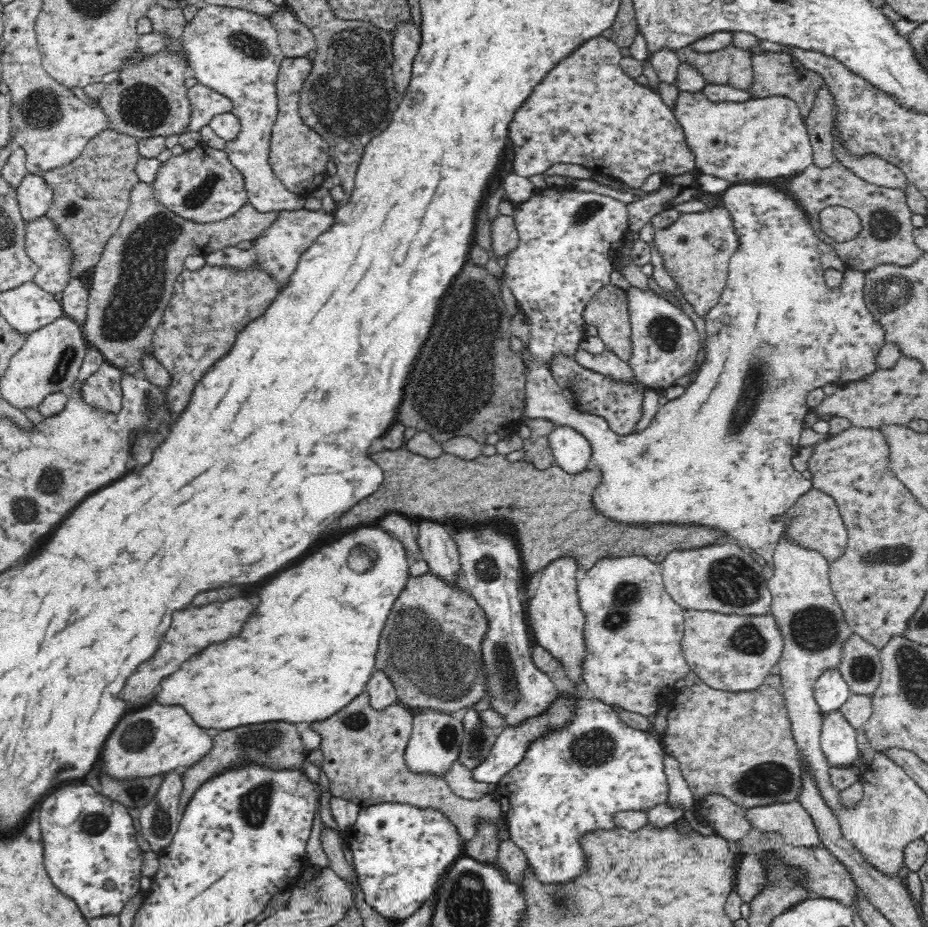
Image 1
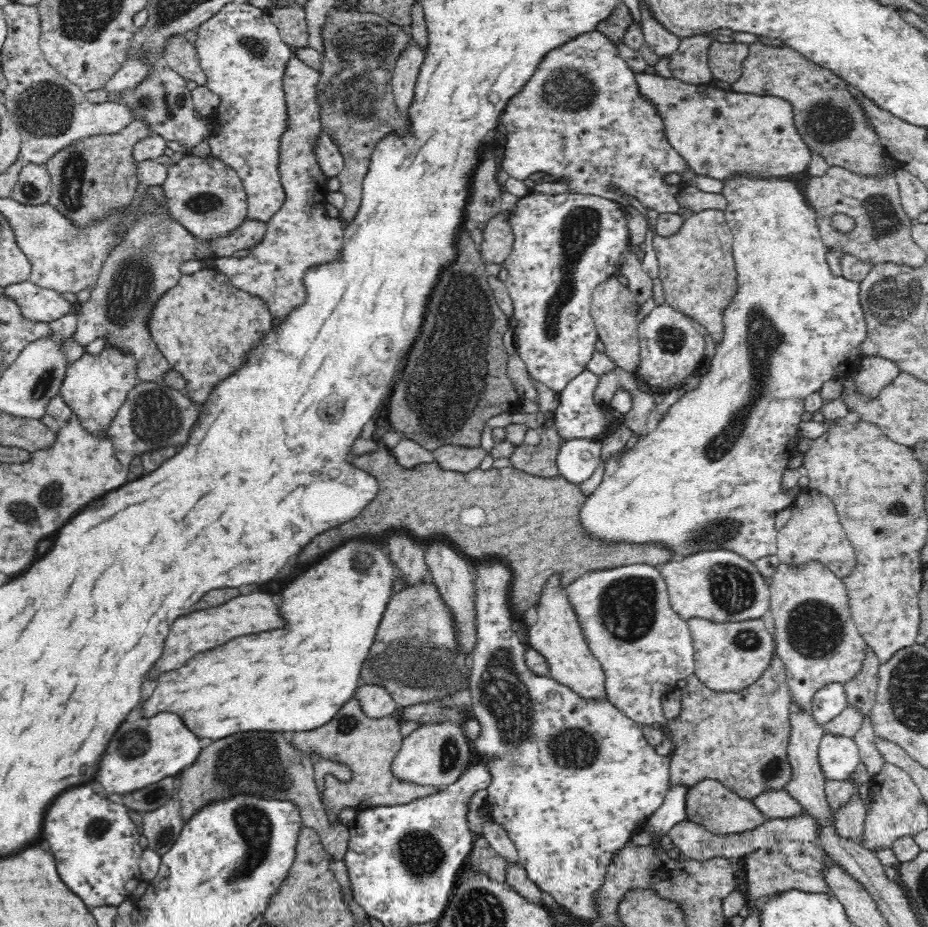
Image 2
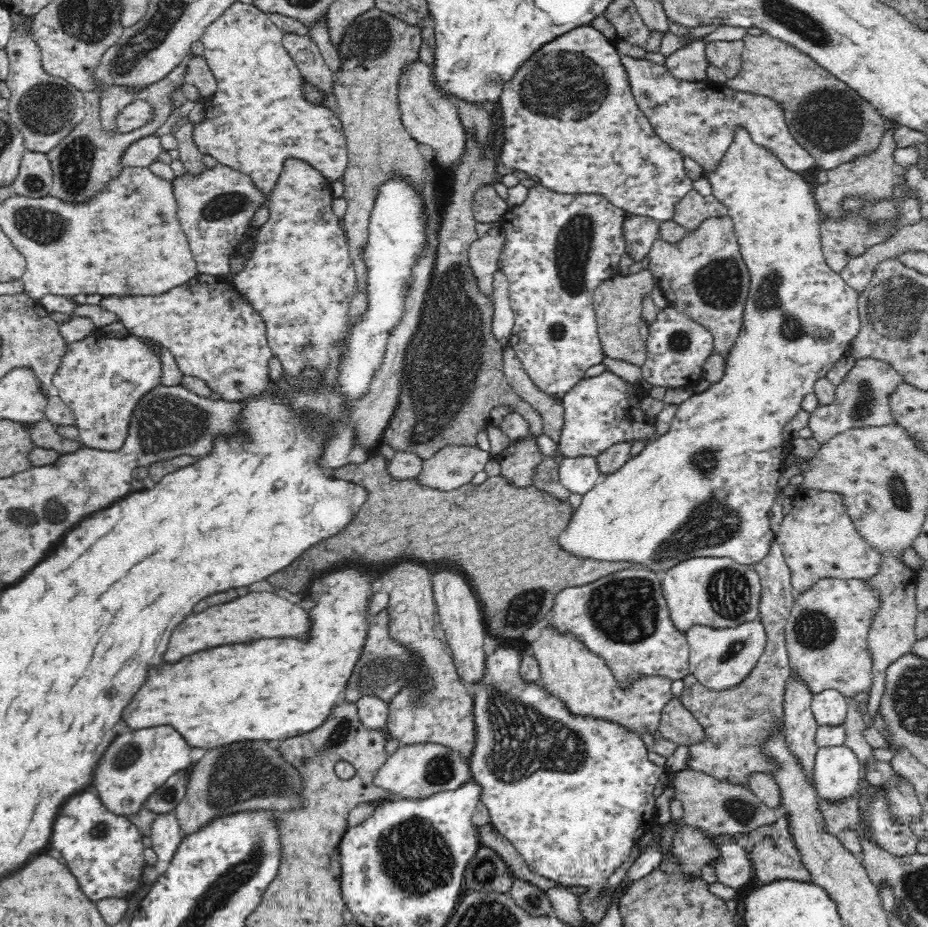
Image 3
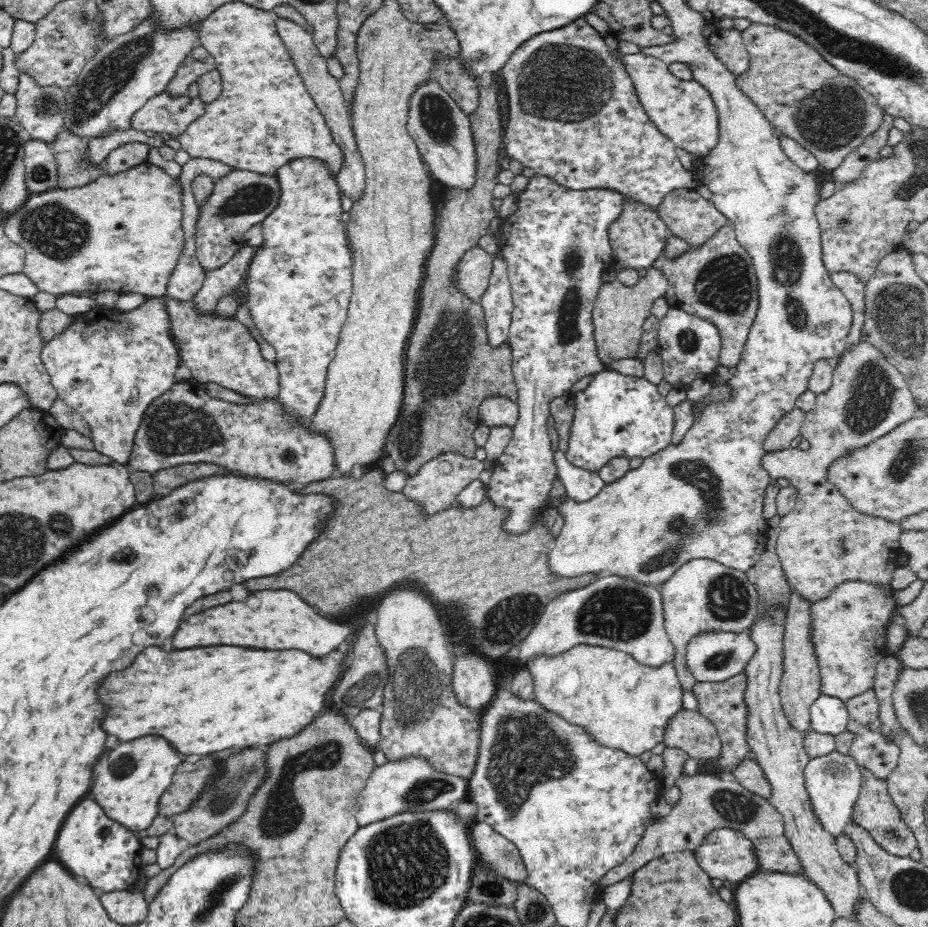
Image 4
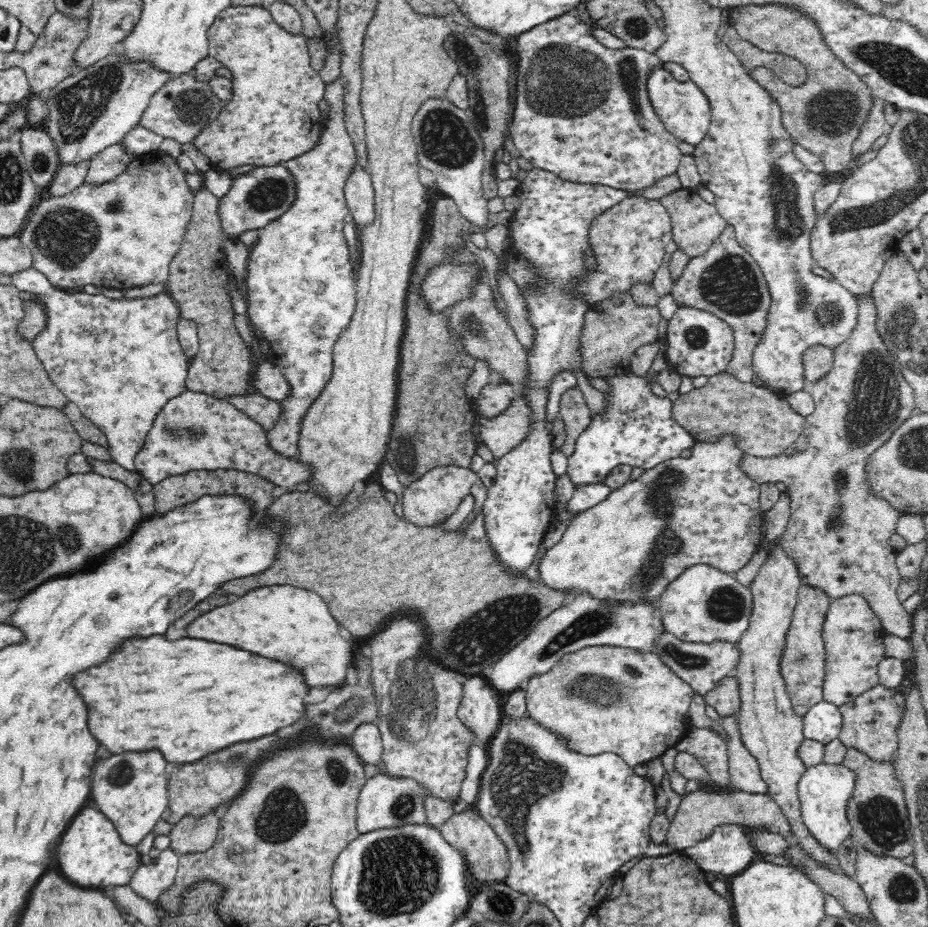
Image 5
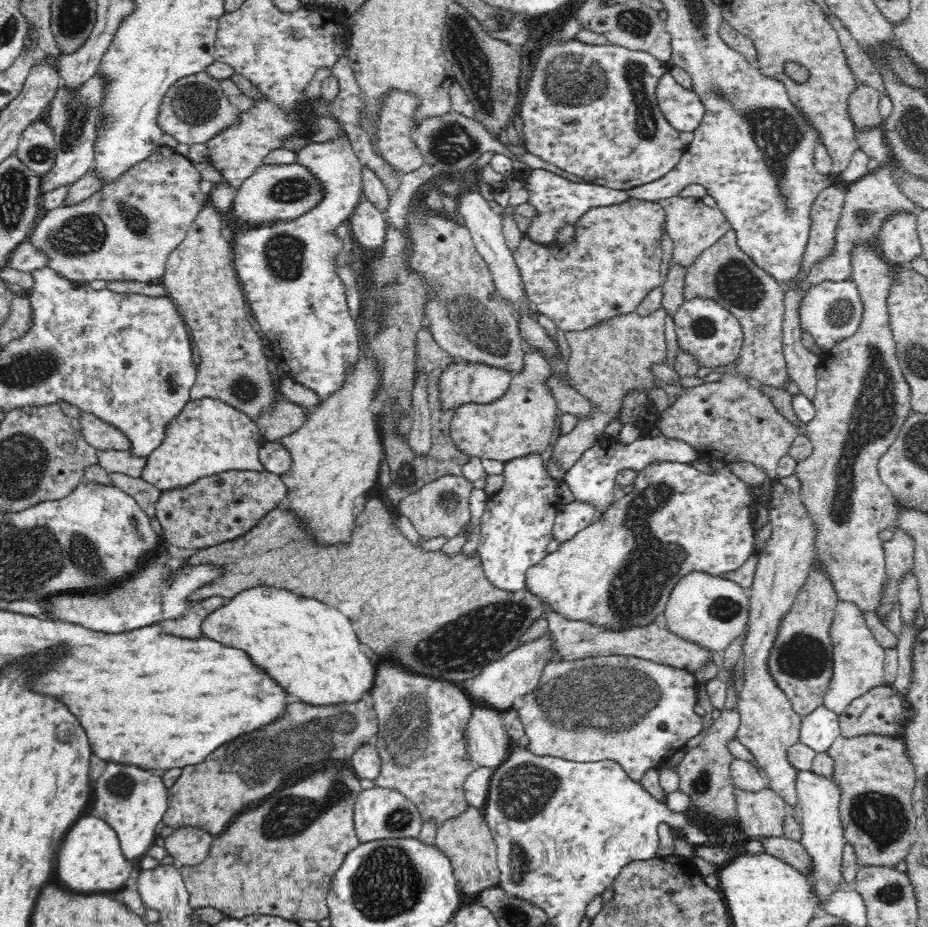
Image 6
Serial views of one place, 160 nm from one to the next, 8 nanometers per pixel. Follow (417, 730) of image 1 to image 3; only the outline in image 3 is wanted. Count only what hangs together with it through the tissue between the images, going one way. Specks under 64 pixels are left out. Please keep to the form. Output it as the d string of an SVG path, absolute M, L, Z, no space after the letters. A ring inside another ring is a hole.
M426 741L399 745L396 752L389 756L388 760L384 762L384 766L380 768L379 774L374 778L374 782L376 782L376 785L384 787L384 789L394 791L396 796L394 796L392 800L388 800L394 801L402 797L418 798L424 795L434 794L436 791L454 790L463 782L470 779L471 776L468 758L462 757L460 751L440 743Z

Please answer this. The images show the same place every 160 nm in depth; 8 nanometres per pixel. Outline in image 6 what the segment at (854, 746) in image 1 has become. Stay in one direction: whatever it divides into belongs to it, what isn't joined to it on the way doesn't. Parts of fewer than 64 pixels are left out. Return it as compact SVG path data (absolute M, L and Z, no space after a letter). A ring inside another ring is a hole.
M800 771L796 778L797 797L800 800L799 825L803 830L799 842L812 857L814 870L808 876L816 895L821 899L837 890L842 881L841 860L844 845L844 828L840 818L840 781L832 776L822 776L816 772Z

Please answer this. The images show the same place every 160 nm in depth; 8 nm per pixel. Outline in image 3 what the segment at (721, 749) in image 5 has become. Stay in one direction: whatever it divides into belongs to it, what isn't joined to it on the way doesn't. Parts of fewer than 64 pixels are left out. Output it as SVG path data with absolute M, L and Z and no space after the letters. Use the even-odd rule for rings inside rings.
M674 695L663 706L658 730L664 738L684 746L696 743L703 737L701 726L680 702L680 698Z

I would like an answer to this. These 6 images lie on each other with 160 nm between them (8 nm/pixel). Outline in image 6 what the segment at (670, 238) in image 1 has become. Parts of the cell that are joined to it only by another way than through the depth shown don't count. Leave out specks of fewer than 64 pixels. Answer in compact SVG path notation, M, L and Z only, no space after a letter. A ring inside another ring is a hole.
M734 229L715 242L710 248L706 248L700 256L687 267L684 283L683 300L692 298L705 298L717 302L724 310L727 310L740 323L743 332L743 343L736 357L736 368L731 372L739 377L748 378L754 383L769 386L776 390L784 391L786 388L787 364L783 353L783 322L785 317L784 292L780 284L754 260L748 256L738 245Z

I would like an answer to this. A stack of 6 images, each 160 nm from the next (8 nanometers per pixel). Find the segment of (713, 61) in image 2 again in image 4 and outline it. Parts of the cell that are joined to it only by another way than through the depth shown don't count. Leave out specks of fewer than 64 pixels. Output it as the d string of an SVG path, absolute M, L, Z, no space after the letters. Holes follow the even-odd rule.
M716 27L715 32L707 39L710 53L714 55L730 73L736 77L748 70L749 55L746 46L743 44L741 32L735 29L722 30Z

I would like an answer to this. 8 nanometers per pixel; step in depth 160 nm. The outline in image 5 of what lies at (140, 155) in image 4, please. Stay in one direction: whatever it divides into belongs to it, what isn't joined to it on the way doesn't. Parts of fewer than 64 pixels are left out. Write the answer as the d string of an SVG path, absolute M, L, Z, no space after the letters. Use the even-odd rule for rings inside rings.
M122 144L108 146L93 158L85 182L96 183L96 185L110 182L118 178L128 168L128 164L134 162L136 158Z

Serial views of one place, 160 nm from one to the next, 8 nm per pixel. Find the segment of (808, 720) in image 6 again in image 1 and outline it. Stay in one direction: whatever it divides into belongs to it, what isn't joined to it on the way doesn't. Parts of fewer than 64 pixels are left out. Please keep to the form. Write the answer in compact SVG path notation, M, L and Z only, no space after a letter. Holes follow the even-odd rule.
M826 667L816 679L813 689L816 702L825 713L842 707L851 695L848 683L836 667Z

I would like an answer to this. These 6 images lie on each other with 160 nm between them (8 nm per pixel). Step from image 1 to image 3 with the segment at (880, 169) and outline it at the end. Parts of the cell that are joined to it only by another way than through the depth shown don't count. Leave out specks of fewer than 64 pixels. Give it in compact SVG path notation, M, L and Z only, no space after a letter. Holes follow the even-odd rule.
M763 33L760 36L747 34L743 38L745 50L741 56L741 70L728 79L725 85L732 90L748 91L772 97L785 110L787 125L795 140L812 156L820 169L830 170L860 157L870 157L879 150L883 134L883 115L846 83L832 77L810 57L800 53L794 46L781 42Z

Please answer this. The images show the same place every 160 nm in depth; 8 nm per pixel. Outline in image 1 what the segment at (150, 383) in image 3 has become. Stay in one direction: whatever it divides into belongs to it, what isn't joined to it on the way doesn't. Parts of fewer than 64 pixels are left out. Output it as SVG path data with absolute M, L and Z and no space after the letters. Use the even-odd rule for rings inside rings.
M107 361L100 366L98 372L94 372L88 380L86 386L82 386L84 399L90 405L102 407L112 413L120 412L122 405L122 393L120 379L122 371Z

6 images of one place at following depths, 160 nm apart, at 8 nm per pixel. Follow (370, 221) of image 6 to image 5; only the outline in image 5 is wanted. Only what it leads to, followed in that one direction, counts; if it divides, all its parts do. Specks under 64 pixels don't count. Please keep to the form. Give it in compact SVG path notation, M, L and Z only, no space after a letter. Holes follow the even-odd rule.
M360 163L349 170L343 191L353 222L369 223L373 219L373 184L371 174Z

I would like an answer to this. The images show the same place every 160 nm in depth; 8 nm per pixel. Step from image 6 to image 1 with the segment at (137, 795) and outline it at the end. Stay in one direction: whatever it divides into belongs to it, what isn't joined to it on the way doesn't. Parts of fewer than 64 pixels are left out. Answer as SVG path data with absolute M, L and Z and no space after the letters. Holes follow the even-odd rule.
M152 704L142 712L128 714L118 722L104 744L106 774L116 779L163 775L172 770L186 770L211 750L213 738L208 728L198 726L178 704Z

